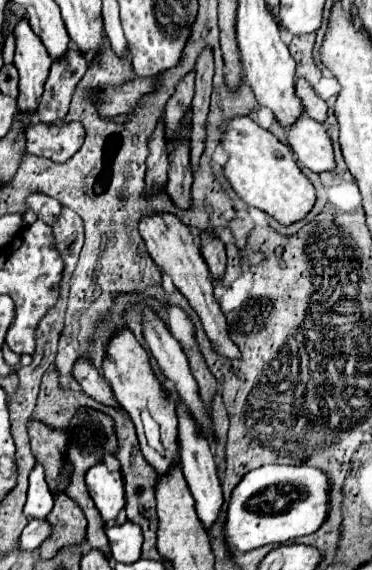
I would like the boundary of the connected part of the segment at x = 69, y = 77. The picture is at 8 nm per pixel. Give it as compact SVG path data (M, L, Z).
M75 46L69 48L63 60L53 60L49 78L45 82L45 92L37 108L37 116L41 122L55 124L63 120L71 102L71 96L75 92L75 86L83 78L87 66L89 66L89 60Z

